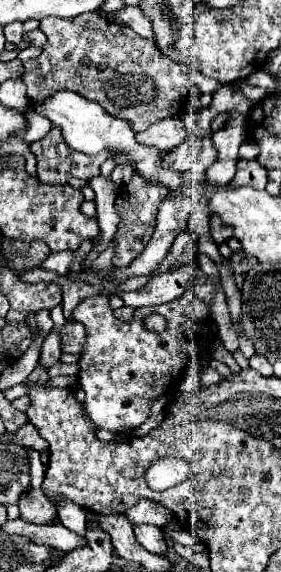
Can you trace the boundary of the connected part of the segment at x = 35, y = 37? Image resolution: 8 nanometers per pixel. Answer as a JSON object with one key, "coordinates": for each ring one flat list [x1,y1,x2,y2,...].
{"coordinates":[[34,30,34,32,24,34,24,40,22,40,20,44,16,44,16,48,18,48,18,50,22,50,22,48,26,48,26,46,38,46,38,48,42,48,44,44,46,44,44,32,42,32,42,30]]}

